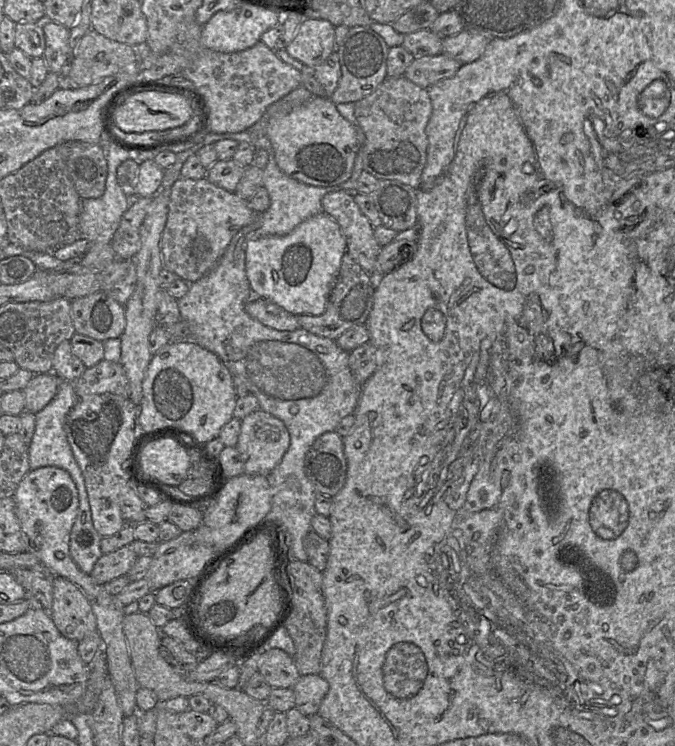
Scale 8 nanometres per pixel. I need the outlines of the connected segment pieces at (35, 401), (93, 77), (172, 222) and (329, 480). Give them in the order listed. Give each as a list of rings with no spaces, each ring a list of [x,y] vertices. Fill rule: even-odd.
[[[52,371],[34,375],[22,390],[25,410],[36,414],[56,395],[61,379]]]
[[[91,29],[72,53],[65,84],[84,87],[98,83],[135,59],[135,47],[109,39]]]
[[[206,177],[194,180],[179,178],[171,187],[167,221],[160,240],[163,268],[191,284],[212,271],[234,235],[255,219],[249,201],[211,183]]]
[[[327,432],[314,441],[306,456],[306,475],[317,493],[334,497],[343,488],[347,461],[338,433]]]

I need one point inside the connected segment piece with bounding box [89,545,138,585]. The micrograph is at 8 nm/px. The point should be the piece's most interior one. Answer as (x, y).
(108, 567)

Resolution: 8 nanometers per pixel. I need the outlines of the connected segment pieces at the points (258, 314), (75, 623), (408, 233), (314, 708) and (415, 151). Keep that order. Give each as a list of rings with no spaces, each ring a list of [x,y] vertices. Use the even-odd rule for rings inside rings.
[[[256,296],[245,304],[245,311],[263,325],[279,331],[294,331],[300,328],[296,315]]]
[[[52,576],[53,604],[50,617],[60,633],[80,641],[97,630],[96,617],[81,590],[61,576]]]
[[[418,225],[398,232],[387,245],[381,247],[376,261],[375,278],[396,269],[403,262],[411,259],[416,252],[420,237]]]
[[[309,674],[300,676],[292,689],[295,694],[295,708],[305,716],[312,716],[318,713],[329,691],[329,684],[319,674]]]
[[[404,76],[387,77],[371,94],[355,103],[355,117],[363,130],[360,147],[363,169],[379,180],[395,180],[417,188],[427,159],[426,126],[432,113],[427,88],[422,88]]]

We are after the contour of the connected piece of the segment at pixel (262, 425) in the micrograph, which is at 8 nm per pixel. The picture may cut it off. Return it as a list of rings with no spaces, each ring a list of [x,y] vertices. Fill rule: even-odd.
[[[257,410],[241,420],[236,448],[248,475],[268,475],[280,463],[290,445],[285,424],[273,415]]]

